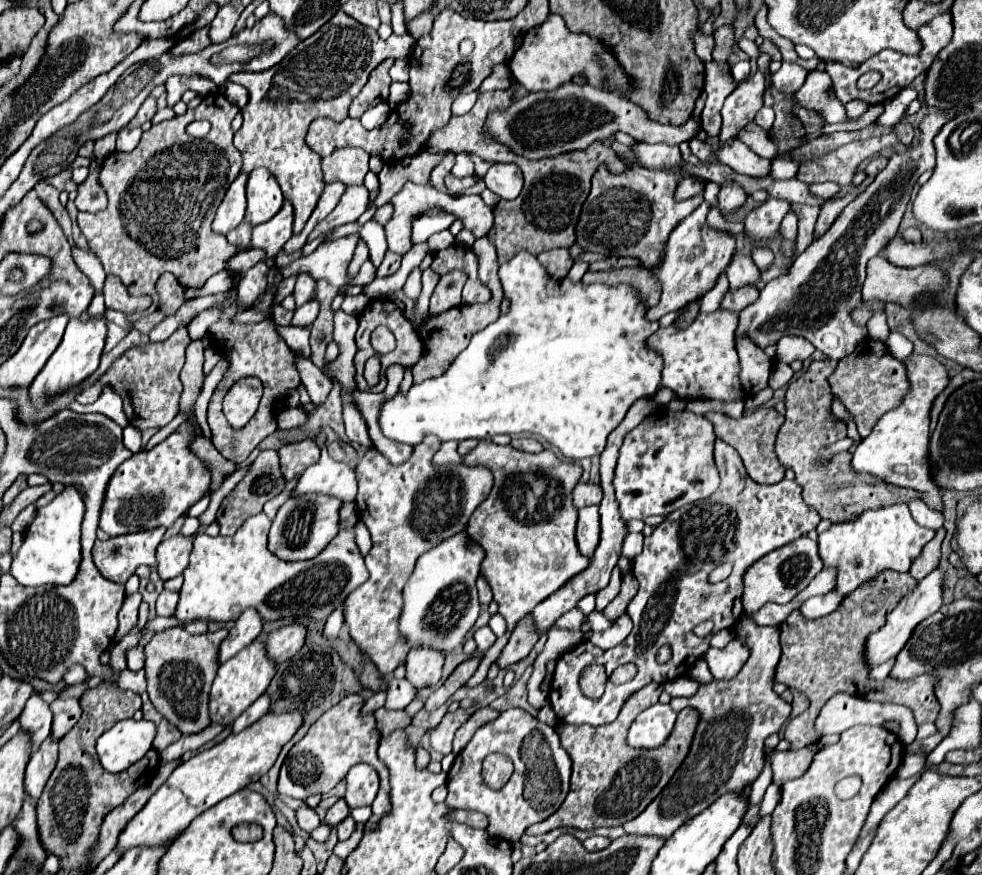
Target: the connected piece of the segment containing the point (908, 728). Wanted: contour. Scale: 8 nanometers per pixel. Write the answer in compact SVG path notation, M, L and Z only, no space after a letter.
M836 694L828 700L828 704L820 710L818 718L815 720L815 728L818 728L820 738L828 734L841 734L848 728L856 725L882 725L885 721L896 720L900 724L898 738L904 745L911 744L917 735L917 725L914 722L912 711L903 706L893 703L879 703L876 701L862 700L848 694Z

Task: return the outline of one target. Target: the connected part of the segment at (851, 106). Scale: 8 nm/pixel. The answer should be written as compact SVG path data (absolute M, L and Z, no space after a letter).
M854 100L854 102L848 102L848 104L846 104L846 114L848 114L850 120L862 116L866 110L868 110L868 104L864 104L864 102L860 102L860 100Z

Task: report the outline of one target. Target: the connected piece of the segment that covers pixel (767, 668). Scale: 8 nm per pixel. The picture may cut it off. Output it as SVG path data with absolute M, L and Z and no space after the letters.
M746 620L742 632L750 648L750 658L732 680L712 680L710 684L700 684L698 692L690 698L672 698L670 706L674 712L694 708L700 714L690 752L658 798L652 800L638 818L624 824L626 834L670 838L684 822L710 806L718 796L752 786L762 772L764 740L780 730L792 708L772 690L776 664L780 660L780 630L756 626L752 620Z

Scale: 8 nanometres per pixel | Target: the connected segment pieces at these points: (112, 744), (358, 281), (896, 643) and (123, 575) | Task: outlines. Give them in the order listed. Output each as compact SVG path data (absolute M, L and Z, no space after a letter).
M120 720L98 738L96 750L106 772L122 772L138 762L150 748L156 726L148 720Z
M344 236L330 240L326 244L320 244L312 254L300 256L298 260L290 262L286 268L282 268L282 278L294 276L294 274L310 274L316 280L326 278L332 286L366 286L374 278L374 266L370 260L366 260L356 276L348 274L348 266L354 258L354 250L358 244L358 236Z
M942 568L932 570L924 580L918 582L918 586L916 586L910 594L906 594L906 596L900 600L900 604L888 614L886 626L868 636L866 652L864 652L864 654L866 654L866 660L868 660L868 664L870 664L872 668L878 666L878 664L882 664L882 662L886 662L888 658L896 656L896 654L904 648L904 644L908 642L912 630L914 630L924 618L928 618L932 612L940 610L940 606L942 606L942 594L944 594L944 580L946 580L946 574L944 574Z
M164 528L124 534L106 542L96 540L94 562L102 562L102 576L112 582L126 582L140 564L156 566L156 548Z

